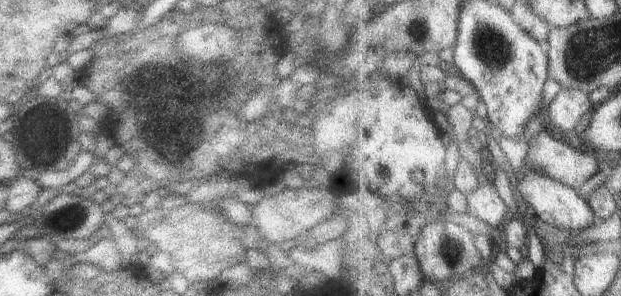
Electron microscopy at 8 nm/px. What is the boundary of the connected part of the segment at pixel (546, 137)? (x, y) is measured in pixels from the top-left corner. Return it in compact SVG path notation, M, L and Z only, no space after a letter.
M542 131L530 141L524 163L579 191L581 186L584 186L596 172L602 169L603 164L598 160L598 157L598 154L590 152L588 149L582 147L580 149L574 148L574 146L570 146L570 144L562 140L556 140L548 132Z

